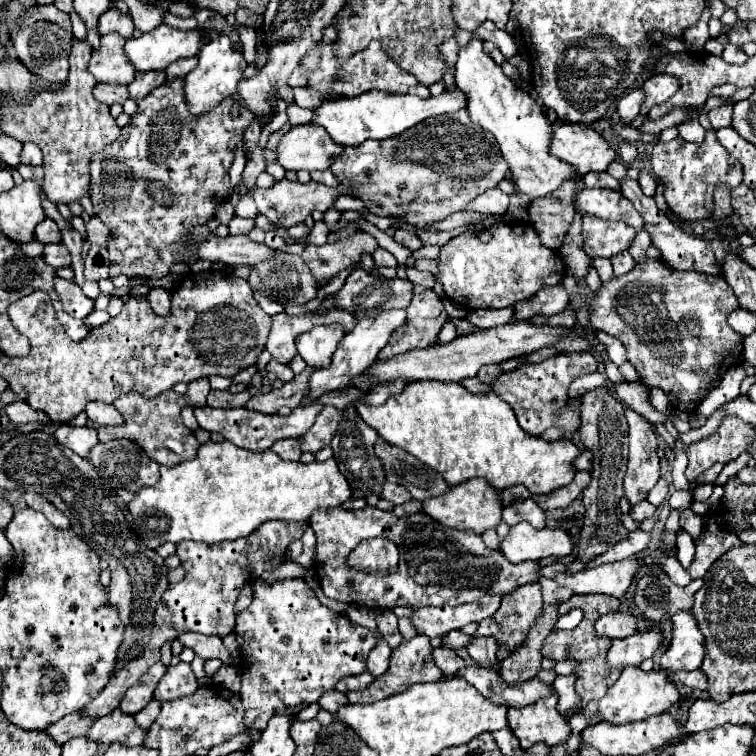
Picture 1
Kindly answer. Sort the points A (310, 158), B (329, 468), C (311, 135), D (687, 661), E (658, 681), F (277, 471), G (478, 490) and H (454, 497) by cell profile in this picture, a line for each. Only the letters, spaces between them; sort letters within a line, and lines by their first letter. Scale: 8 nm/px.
A C
B F
D
E
G H

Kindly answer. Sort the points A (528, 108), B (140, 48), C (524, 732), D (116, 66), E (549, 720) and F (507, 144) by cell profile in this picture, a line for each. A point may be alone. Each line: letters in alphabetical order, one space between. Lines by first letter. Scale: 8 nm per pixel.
A F
B
C E
D

